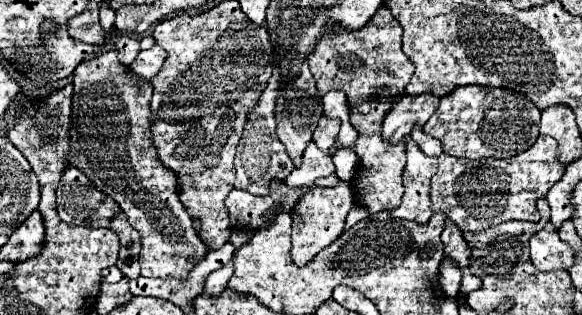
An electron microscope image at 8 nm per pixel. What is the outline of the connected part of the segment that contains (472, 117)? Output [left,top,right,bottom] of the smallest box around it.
[424,85,540,159]

